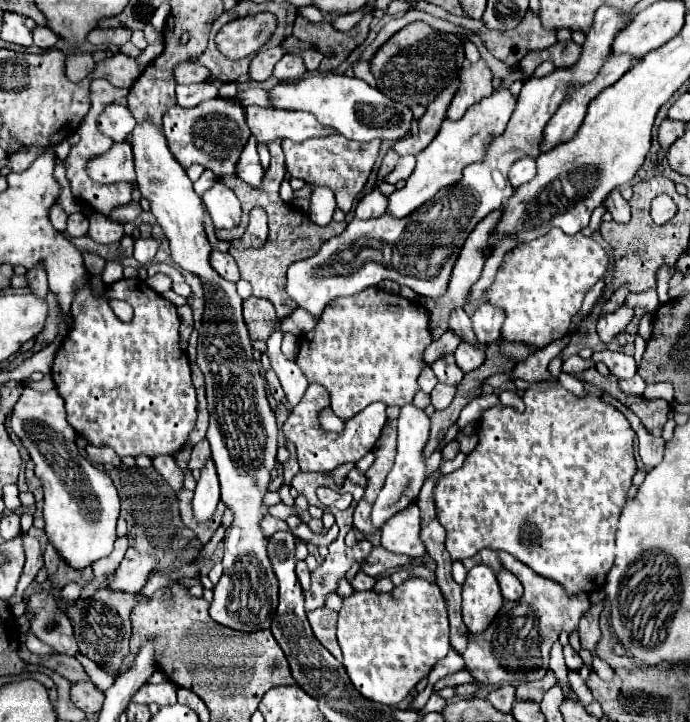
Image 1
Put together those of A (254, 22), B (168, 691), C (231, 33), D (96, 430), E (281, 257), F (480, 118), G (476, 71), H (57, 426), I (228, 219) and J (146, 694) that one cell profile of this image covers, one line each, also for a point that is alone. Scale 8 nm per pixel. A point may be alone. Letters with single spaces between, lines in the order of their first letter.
A C
B J
D
E
F
G
H
I

